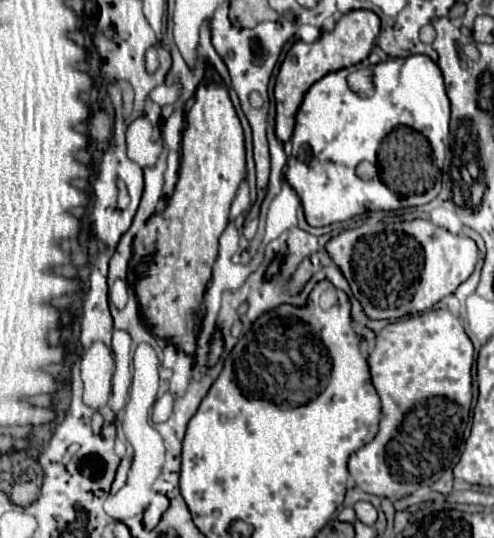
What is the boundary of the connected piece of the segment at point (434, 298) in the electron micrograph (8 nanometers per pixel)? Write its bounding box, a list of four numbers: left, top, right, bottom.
[327,218,477,318]

